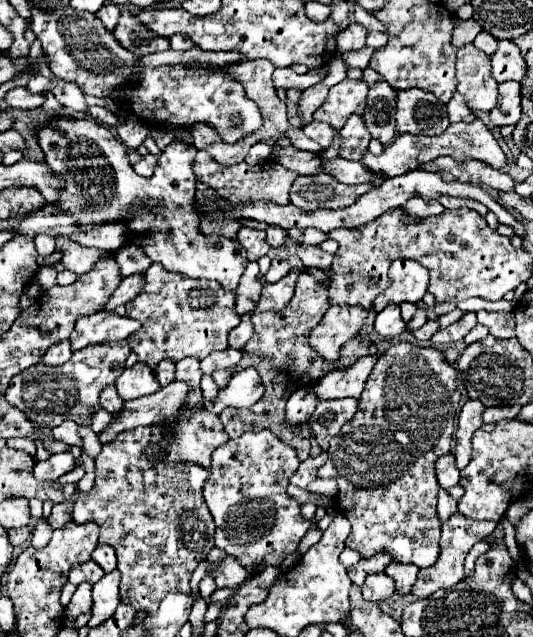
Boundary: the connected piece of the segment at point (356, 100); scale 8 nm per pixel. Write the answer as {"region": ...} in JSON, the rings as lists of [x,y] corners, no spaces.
{"region":[[[343,79],[341,83],[333,85],[329,89],[327,101],[315,111],[315,121],[329,123],[335,131],[343,129],[349,115],[363,115],[365,111],[365,99],[367,99],[367,83],[361,79],[349,81]]]}

